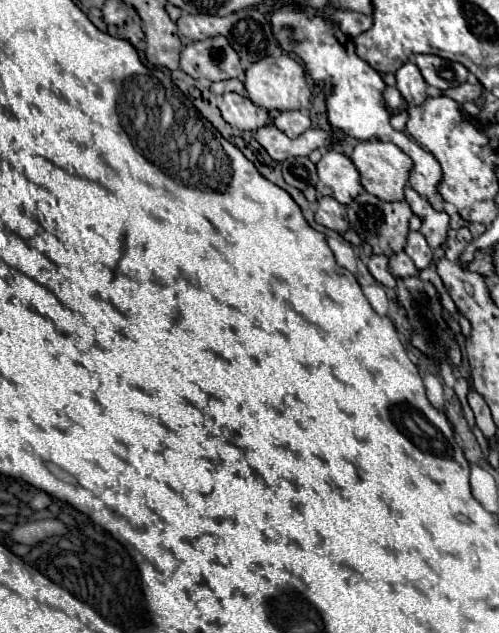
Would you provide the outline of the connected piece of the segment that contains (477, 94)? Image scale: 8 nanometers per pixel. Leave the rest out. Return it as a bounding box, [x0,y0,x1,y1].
[443,82,483,104]

